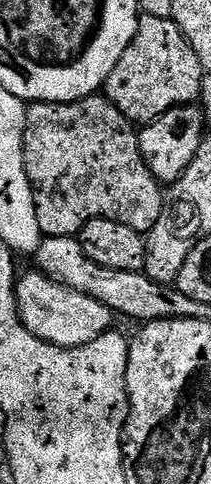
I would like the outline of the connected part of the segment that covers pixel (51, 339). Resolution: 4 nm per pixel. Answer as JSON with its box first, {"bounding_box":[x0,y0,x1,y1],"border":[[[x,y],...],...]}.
{"bounding_box":[16,273,114,346],"border":[[[31,273],[19,275],[16,311],[20,314],[22,324],[34,332],[34,336],[55,346],[85,346],[113,329],[114,315],[106,304],[98,304],[98,300],[90,300],[90,296],[82,296],[82,292],[74,292],[74,288],[66,288],[45,274]]]}

